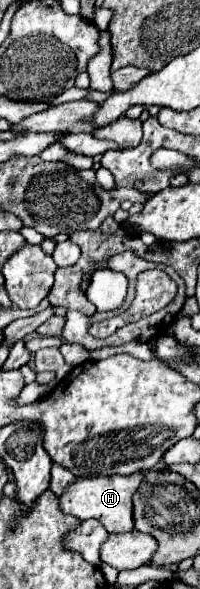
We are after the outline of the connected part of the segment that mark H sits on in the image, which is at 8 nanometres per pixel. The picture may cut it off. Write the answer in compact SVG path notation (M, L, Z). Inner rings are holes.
M141 474L129 476L107 476L107 478L75 478L65 492L59 496L59 508L63 514L75 516L79 520L95 518L99 520L109 534L133 530L133 492L141 484Z

